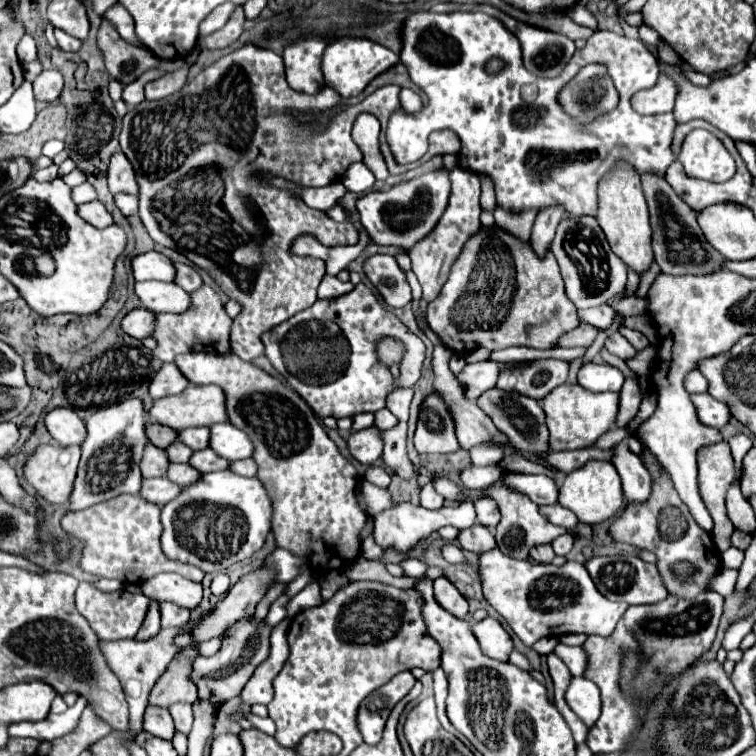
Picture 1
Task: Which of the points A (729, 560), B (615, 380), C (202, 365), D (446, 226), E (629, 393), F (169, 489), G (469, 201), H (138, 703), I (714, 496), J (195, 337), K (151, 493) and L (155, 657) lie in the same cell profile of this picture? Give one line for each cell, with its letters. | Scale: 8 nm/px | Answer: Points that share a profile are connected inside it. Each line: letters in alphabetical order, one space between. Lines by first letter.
A
B
C
D G
E
F K
H L
I
J

